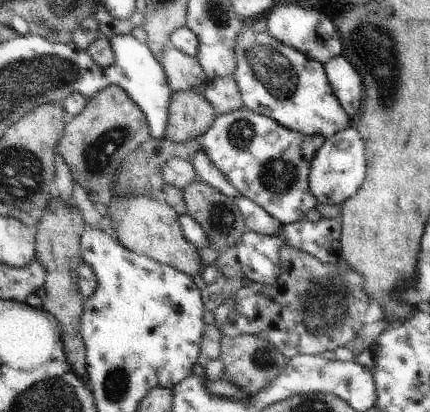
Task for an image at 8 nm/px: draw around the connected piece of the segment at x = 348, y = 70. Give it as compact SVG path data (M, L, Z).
M342 55L335 56L324 63L328 82L334 90L338 102L346 110L348 116L354 116L362 102L362 78L354 70L354 66Z

